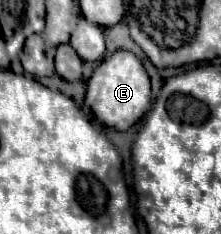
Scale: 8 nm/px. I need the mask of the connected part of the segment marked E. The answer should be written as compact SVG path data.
M127 50L113 52L107 56L95 70L87 82L85 104L93 110L93 114L109 128L129 130L151 106L151 84L149 74L145 72L139 58L135 58Z

